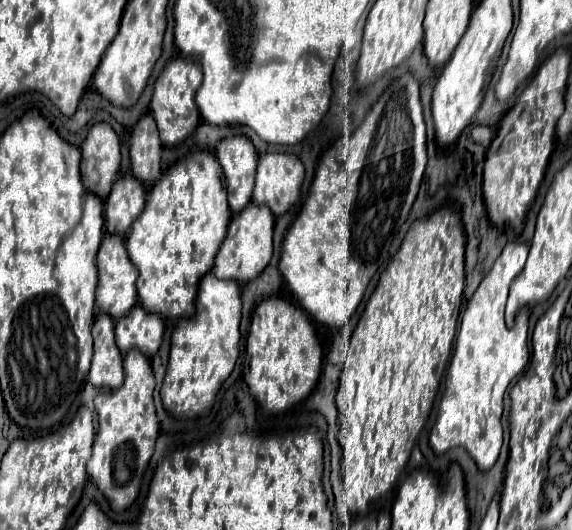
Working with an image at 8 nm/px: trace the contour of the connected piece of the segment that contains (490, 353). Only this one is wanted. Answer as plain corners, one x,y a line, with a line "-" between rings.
509,242
495,260
493,268
481,280
473,298
467,302
467,310
461,318
461,328
447,368
445,390
437,408
437,420
429,434
433,452
443,454
449,448
463,446
477,462
479,470
489,470
499,456
503,442
503,396
529,360
529,314
521,310
517,312
513,326
507,326
505,322
507,292
513,278
523,270
527,254
529,244

